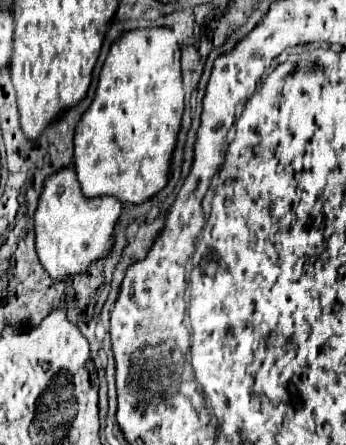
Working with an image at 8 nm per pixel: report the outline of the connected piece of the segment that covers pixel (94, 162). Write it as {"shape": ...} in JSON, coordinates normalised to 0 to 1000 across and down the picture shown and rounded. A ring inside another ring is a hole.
{"shape":[[[393,65],[358,74],[301,137],[277,218],[243,254],[214,308],[214,380],[249,443],[324,438],[353,456],[405,461],[439,447],[486,411],[497,344],[514,317],[532,254],[532,196],[520,169],[520,106],[491,65]]]}

